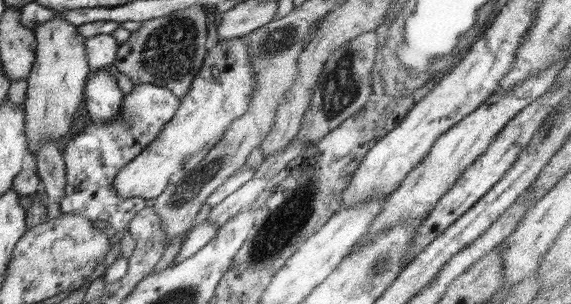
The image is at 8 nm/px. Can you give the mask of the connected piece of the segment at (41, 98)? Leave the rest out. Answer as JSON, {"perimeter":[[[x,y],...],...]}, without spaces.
{"perimeter":[[[52,18],[38,27],[34,35],[37,48],[23,102],[29,162],[33,162],[40,150],[40,142],[57,142],[70,133],[78,105],[85,98],[85,85],[92,70],[87,62],[85,39],[77,32],[76,25],[62,18]]]}

